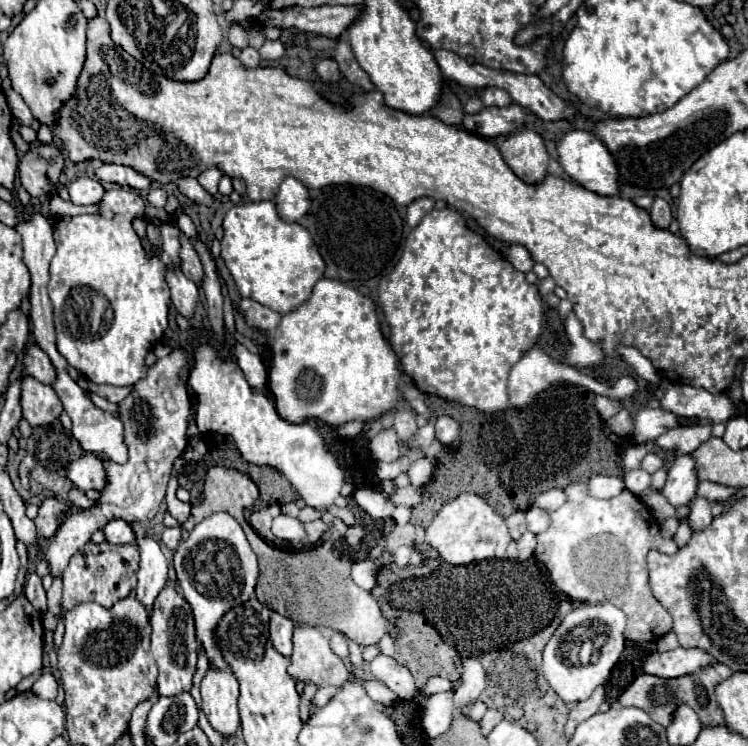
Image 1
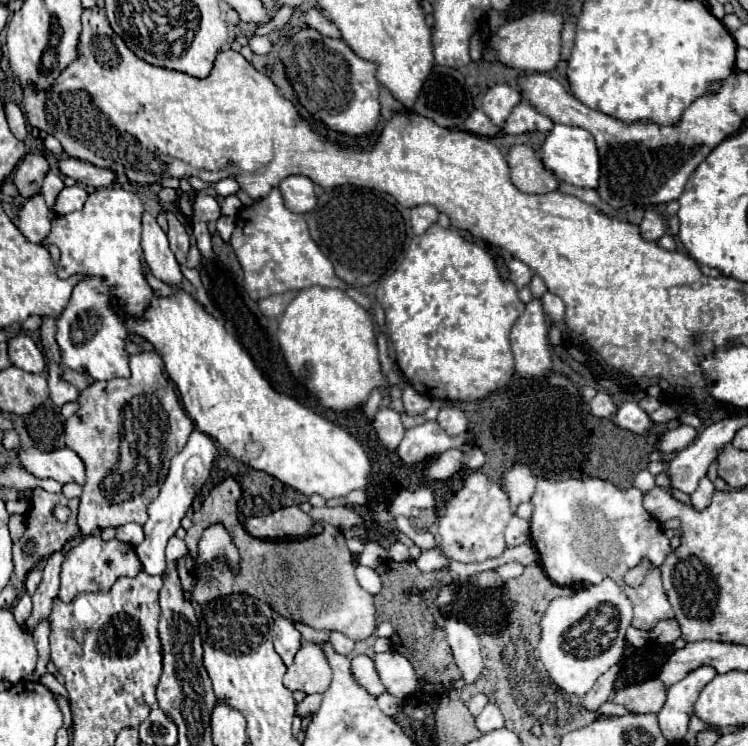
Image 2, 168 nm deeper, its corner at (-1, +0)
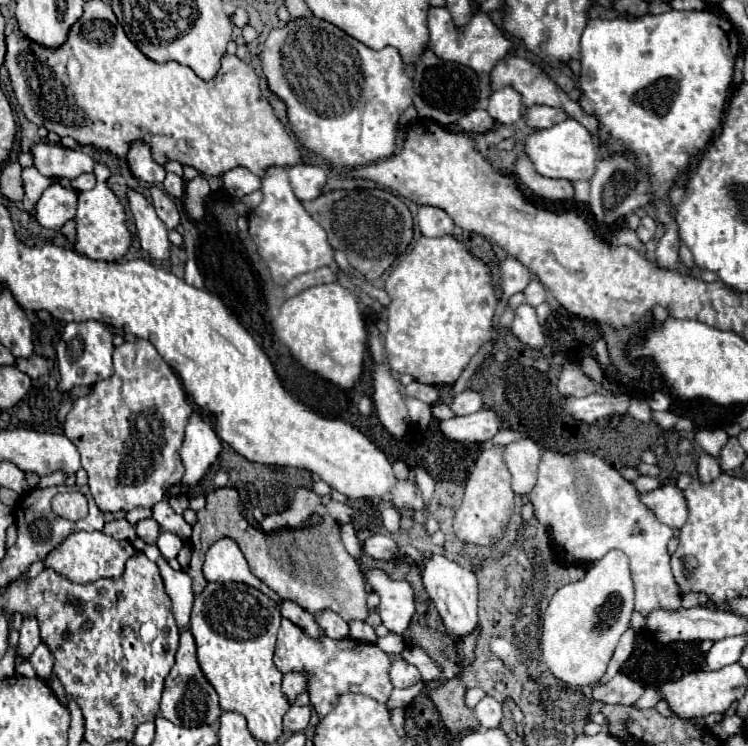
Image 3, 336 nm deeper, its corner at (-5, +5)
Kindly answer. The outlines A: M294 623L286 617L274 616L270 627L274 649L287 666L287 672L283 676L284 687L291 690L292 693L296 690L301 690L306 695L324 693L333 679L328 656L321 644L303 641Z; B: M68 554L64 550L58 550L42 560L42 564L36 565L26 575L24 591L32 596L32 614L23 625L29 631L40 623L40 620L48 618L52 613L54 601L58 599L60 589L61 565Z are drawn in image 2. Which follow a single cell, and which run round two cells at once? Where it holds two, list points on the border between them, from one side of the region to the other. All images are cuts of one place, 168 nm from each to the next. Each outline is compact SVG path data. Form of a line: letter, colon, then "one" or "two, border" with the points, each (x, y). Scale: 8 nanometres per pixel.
A: two, border (302, 640), (293, 655), (290, 665), (287, 667)
B: two, border (42, 564), (42, 579), (32, 595)

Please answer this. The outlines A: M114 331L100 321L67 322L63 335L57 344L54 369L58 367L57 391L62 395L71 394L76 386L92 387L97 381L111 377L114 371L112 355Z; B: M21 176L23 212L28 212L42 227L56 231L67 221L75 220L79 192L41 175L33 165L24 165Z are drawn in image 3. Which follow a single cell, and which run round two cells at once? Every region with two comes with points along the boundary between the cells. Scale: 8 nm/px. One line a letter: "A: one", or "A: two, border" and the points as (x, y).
A: one
B: two, border (55, 180), (35, 201), (32, 209), (33, 213), (30, 215)

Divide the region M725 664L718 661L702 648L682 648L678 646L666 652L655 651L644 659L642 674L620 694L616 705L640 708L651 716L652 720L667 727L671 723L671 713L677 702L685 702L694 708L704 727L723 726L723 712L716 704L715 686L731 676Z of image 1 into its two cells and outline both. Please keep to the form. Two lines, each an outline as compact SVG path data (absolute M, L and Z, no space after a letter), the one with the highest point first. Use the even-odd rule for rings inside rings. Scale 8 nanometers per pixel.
M678 646L666 652L655 651L644 659L642 673L671 679L694 675L703 668L718 664L718 661L702 648Z
M720 663L703 668L703 671L696 672L694 675L680 678L665 679L642 673L626 687L615 704L622 707L640 708L647 712L652 720L667 727L671 723L671 713L676 707L676 703L685 702L698 713L704 727L723 726L723 712L720 711L719 704L716 704L715 686L731 674L732 670Z

